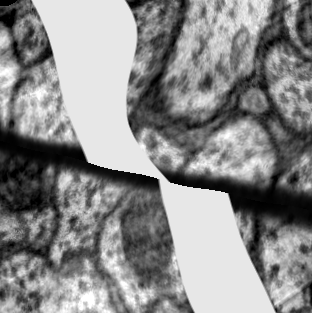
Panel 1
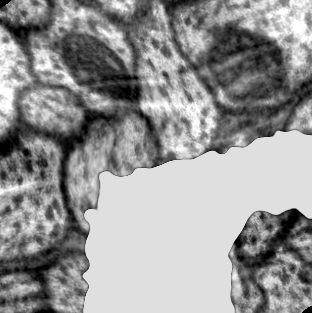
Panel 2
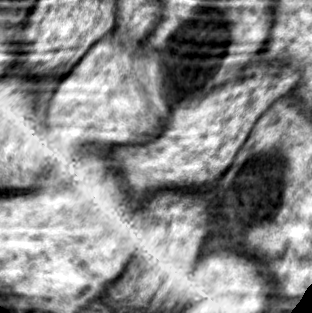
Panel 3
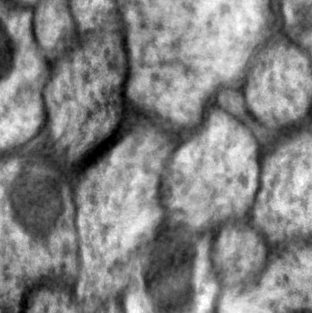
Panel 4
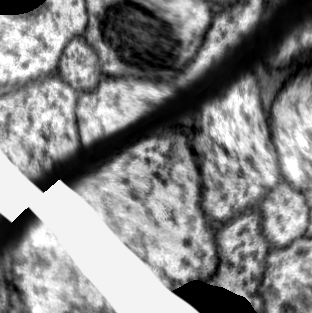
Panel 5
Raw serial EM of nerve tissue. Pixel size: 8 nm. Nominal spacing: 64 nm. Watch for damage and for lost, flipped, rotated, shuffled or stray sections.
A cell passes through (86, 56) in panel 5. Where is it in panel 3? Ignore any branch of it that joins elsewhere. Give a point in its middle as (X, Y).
(135, 11)

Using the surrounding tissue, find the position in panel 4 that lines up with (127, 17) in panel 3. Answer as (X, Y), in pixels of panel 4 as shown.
(242, 228)

